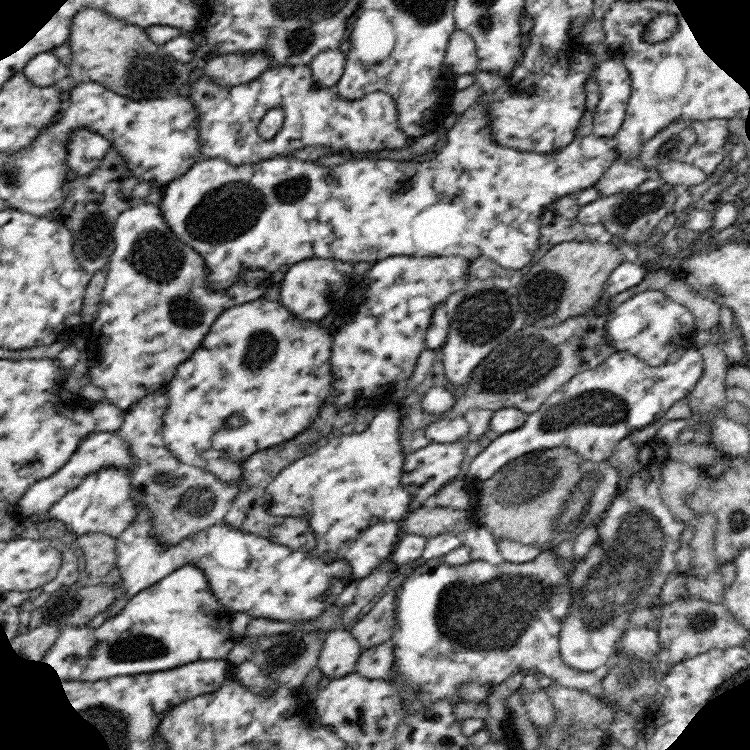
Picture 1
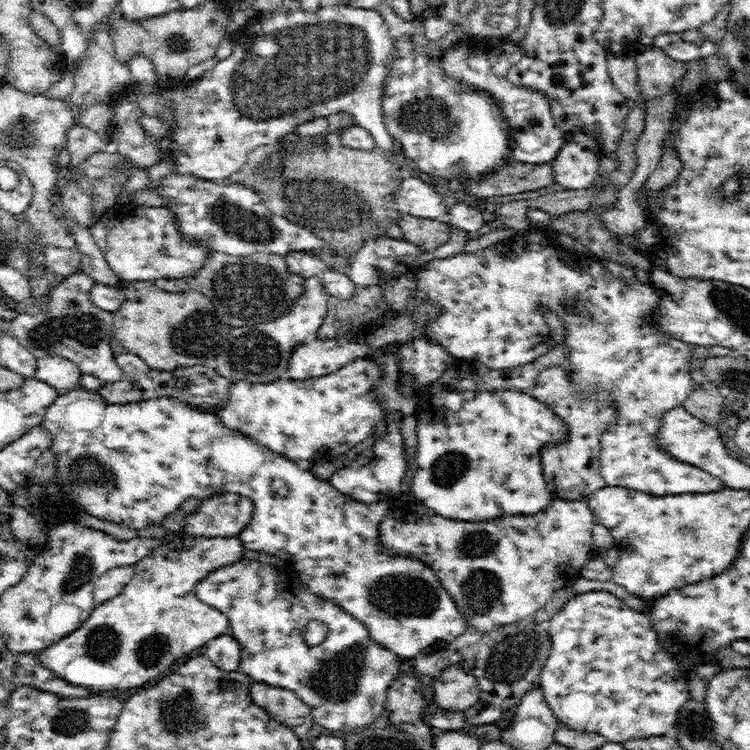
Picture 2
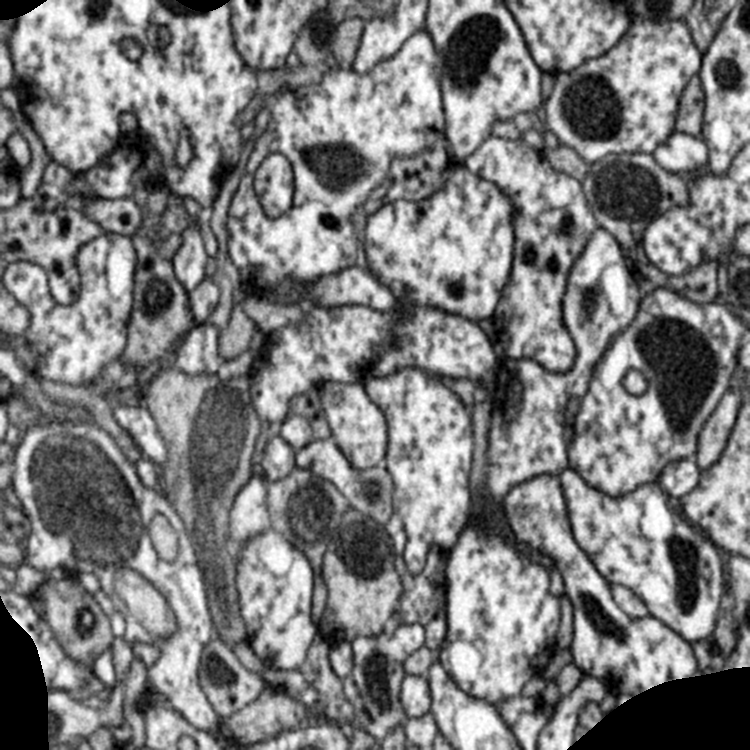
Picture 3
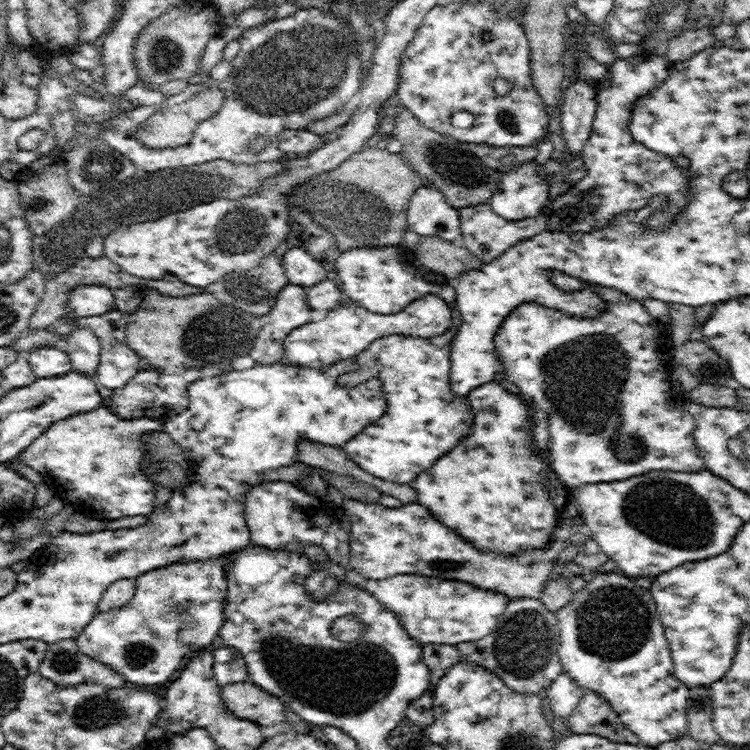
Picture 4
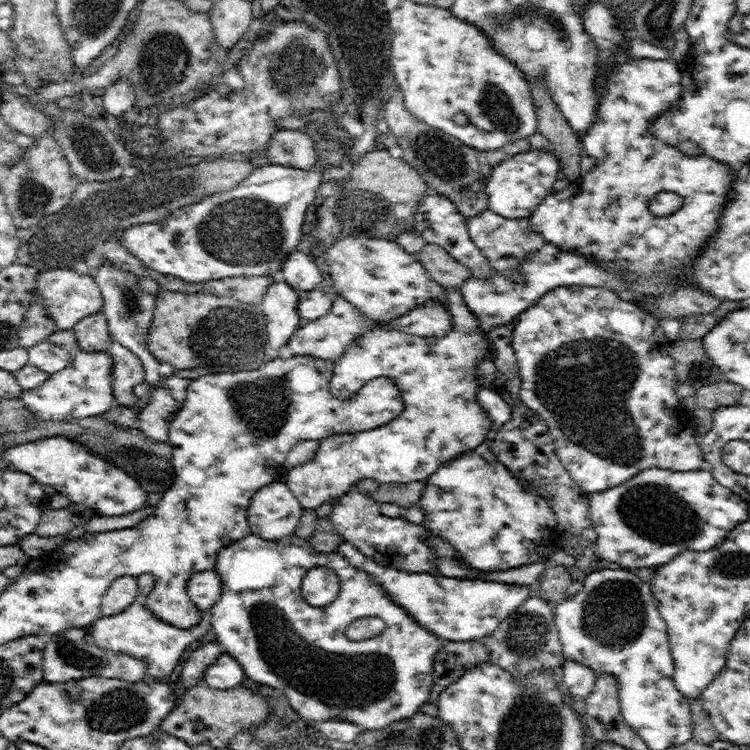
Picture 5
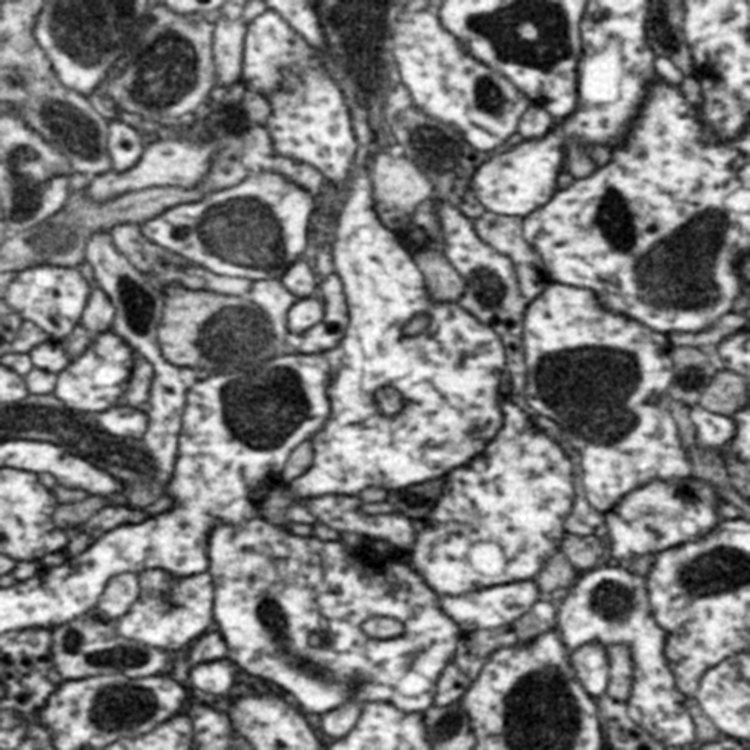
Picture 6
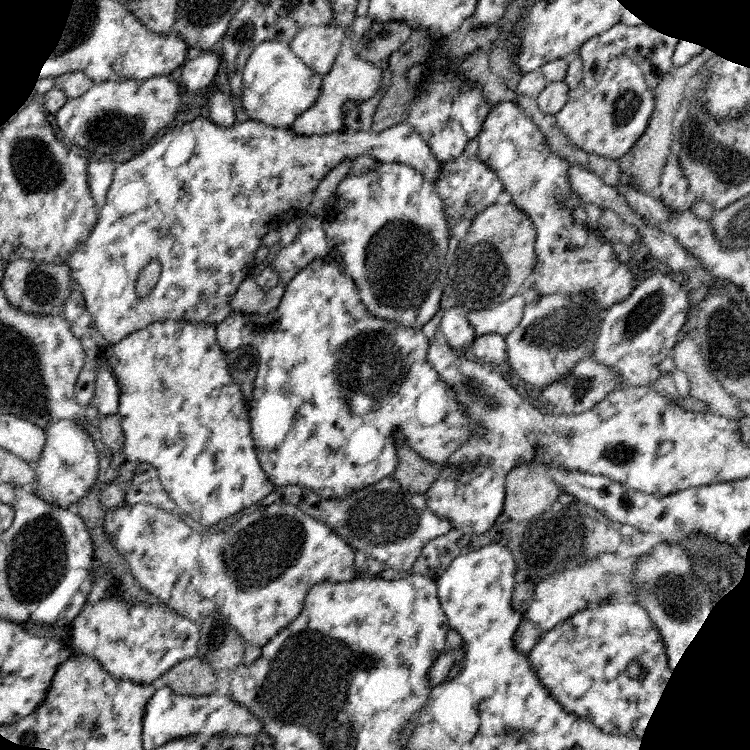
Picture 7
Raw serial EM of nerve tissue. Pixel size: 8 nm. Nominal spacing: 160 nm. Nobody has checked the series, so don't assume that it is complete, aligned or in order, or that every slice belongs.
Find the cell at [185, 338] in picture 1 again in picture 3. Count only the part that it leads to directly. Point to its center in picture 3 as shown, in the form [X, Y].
[553, 221]

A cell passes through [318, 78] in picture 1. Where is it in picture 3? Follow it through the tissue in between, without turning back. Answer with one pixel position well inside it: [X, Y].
[681, 476]

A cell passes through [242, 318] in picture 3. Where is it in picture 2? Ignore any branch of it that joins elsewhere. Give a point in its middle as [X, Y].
[430, 234]

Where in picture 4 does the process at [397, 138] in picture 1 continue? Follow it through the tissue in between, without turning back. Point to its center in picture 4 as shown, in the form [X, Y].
[364, 686]

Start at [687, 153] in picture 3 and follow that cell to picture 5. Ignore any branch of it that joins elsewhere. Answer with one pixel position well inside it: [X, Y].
[581, 680]

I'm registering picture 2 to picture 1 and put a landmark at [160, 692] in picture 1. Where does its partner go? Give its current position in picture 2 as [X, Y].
[739, 255]

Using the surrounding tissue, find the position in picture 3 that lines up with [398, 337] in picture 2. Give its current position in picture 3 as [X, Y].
[334, 359]

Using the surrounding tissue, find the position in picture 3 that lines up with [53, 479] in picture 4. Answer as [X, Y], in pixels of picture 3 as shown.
[524, 679]

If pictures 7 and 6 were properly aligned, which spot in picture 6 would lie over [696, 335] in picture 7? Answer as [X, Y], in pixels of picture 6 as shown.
[183, 115]

